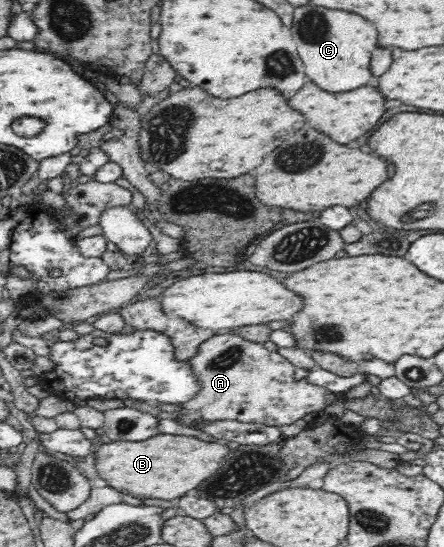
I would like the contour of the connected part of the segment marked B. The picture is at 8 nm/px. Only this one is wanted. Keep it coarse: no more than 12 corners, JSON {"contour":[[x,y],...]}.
{"contour":[[161,433],[95,448],[106,486],[177,501],[232,446]]}

